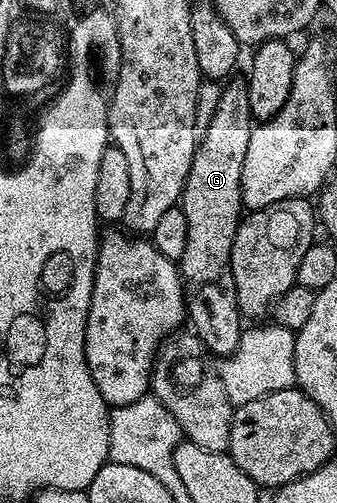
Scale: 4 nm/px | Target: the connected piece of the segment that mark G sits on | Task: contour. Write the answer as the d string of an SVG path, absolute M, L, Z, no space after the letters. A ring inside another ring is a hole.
M235 79L226 81L217 110L202 129L195 149L181 197L189 238L185 242L185 254L177 261L183 278L186 319L195 327L193 332L198 343L204 344L218 358L232 356L245 331L245 320L237 302L237 286L233 282L231 255L233 238L245 212L241 198L241 166L245 166L245 150L249 150L253 117L249 110L247 81Z

